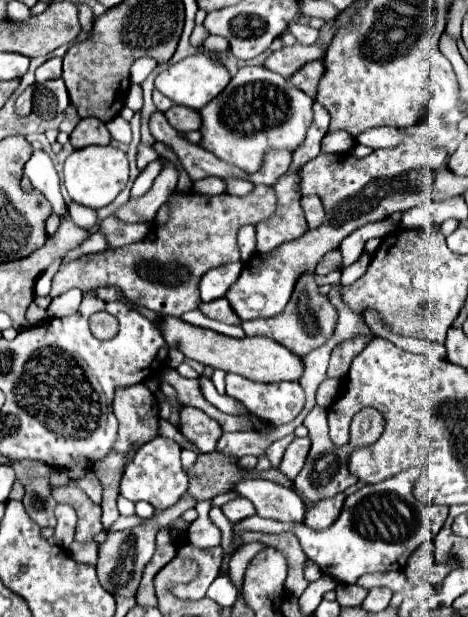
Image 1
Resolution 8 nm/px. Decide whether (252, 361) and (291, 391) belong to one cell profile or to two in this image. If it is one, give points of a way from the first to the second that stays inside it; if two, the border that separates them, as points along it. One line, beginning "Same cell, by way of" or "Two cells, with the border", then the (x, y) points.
Two cells, with the border (214, 369), (223, 370), (226, 373), (240, 374), (249, 380), (265, 384), (284, 381), (299, 383)

